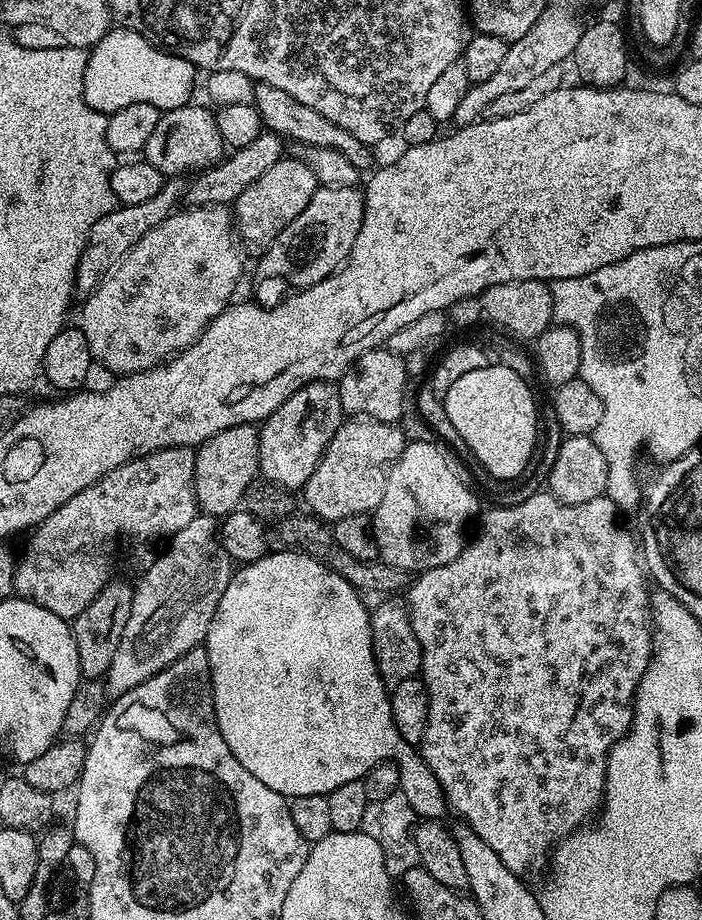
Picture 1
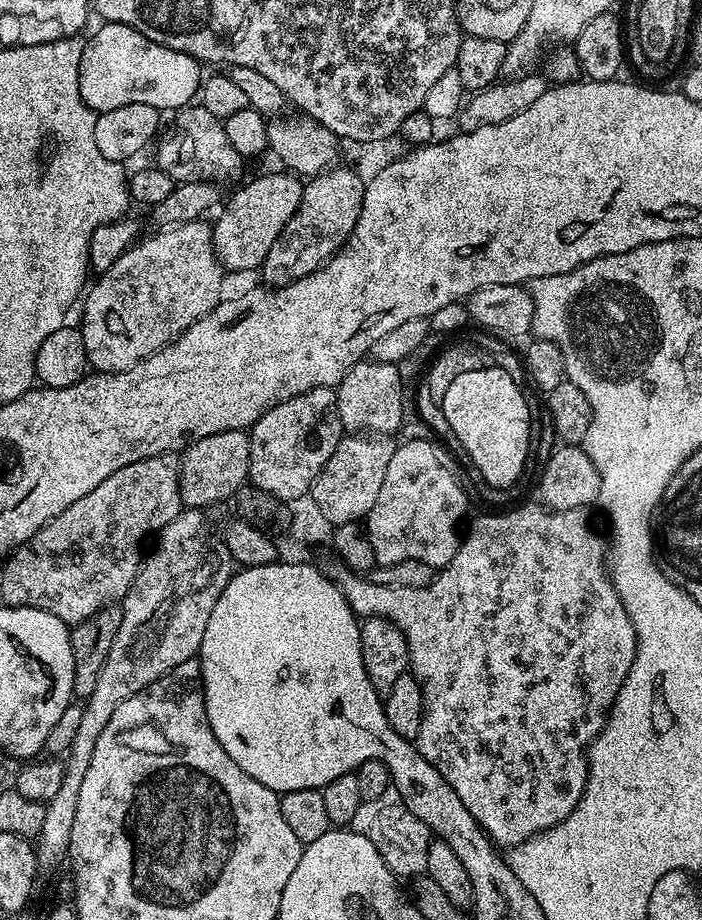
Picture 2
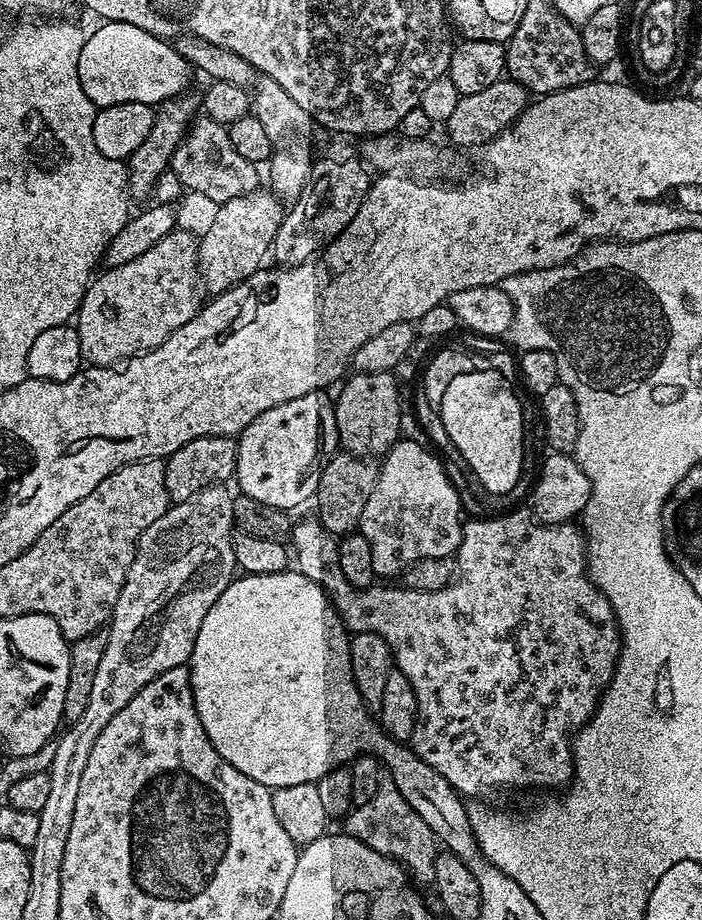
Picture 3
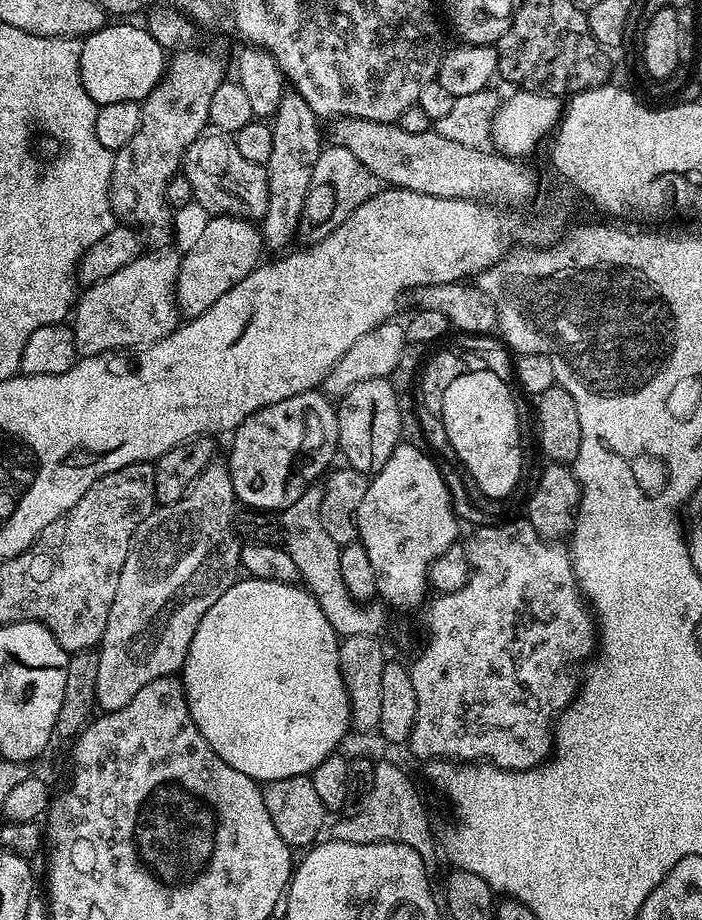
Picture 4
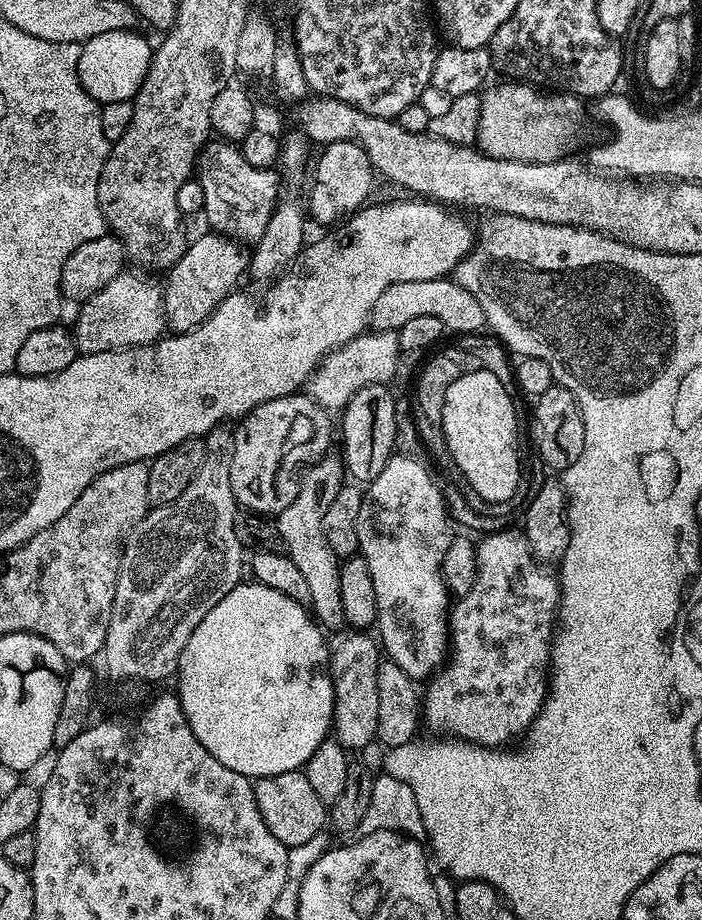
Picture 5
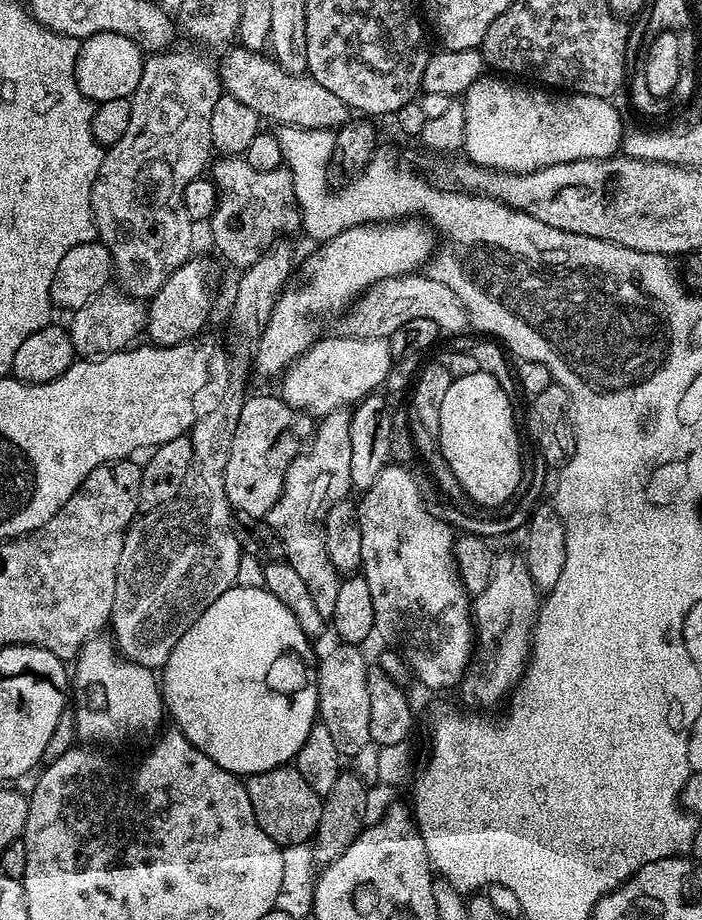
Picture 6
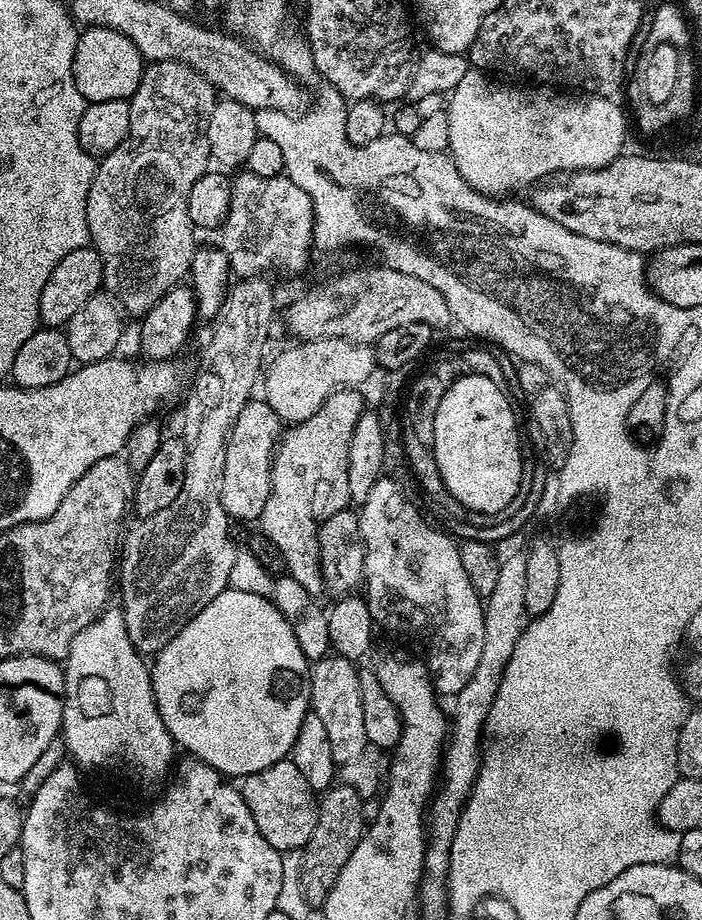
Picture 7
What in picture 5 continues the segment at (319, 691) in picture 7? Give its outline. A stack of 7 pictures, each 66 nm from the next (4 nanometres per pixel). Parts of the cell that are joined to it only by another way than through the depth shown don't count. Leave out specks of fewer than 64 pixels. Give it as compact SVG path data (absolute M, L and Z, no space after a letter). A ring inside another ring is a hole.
M356 630L348 635L352 636L334 644L328 661L334 686L332 732L334 739L345 750L362 750L376 740L378 730L378 666L382 659L382 649L377 637L367 631Z

